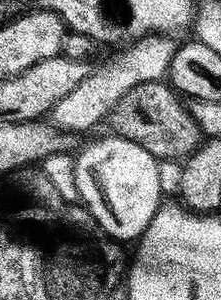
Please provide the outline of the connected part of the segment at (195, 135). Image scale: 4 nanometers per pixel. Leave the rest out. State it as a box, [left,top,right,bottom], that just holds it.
[105,81,204,160]

